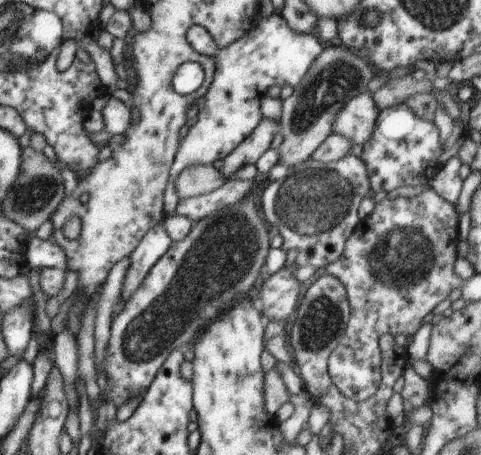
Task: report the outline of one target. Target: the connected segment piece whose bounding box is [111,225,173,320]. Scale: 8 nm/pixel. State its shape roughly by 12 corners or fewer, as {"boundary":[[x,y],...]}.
{"boundary":[[163,225],[144,235],[129,256],[120,300],[111,316],[124,310],[152,265],[173,240]]}

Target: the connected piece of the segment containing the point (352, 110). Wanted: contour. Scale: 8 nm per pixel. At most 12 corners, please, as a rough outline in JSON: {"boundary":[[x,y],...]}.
{"boundary":[[373,93],[348,99],[333,132],[363,145],[379,112]]}

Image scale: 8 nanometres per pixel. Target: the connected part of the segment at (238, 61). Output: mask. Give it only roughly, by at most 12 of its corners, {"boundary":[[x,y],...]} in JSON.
{"boundary":[[279,13],[219,49],[187,39],[214,78],[176,170],[226,159],[262,122],[260,96],[296,86],[325,48]]}

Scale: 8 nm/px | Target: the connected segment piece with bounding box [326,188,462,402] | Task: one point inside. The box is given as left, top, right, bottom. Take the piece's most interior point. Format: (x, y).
(398, 265)

